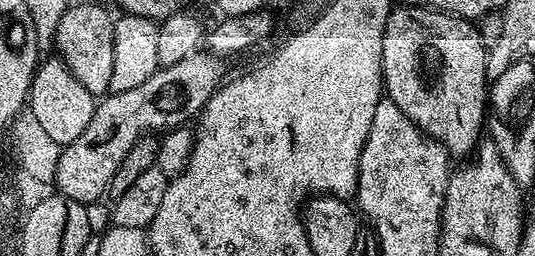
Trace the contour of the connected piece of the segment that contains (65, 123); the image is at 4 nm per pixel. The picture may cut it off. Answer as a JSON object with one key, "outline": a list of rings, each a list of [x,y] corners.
{"outline":[[[61,58],[43,59],[30,83],[28,110],[40,122],[41,128],[54,142],[65,146],[76,142],[84,134],[88,122],[92,122],[96,97],[84,88],[84,82],[72,74],[72,70]]]}

